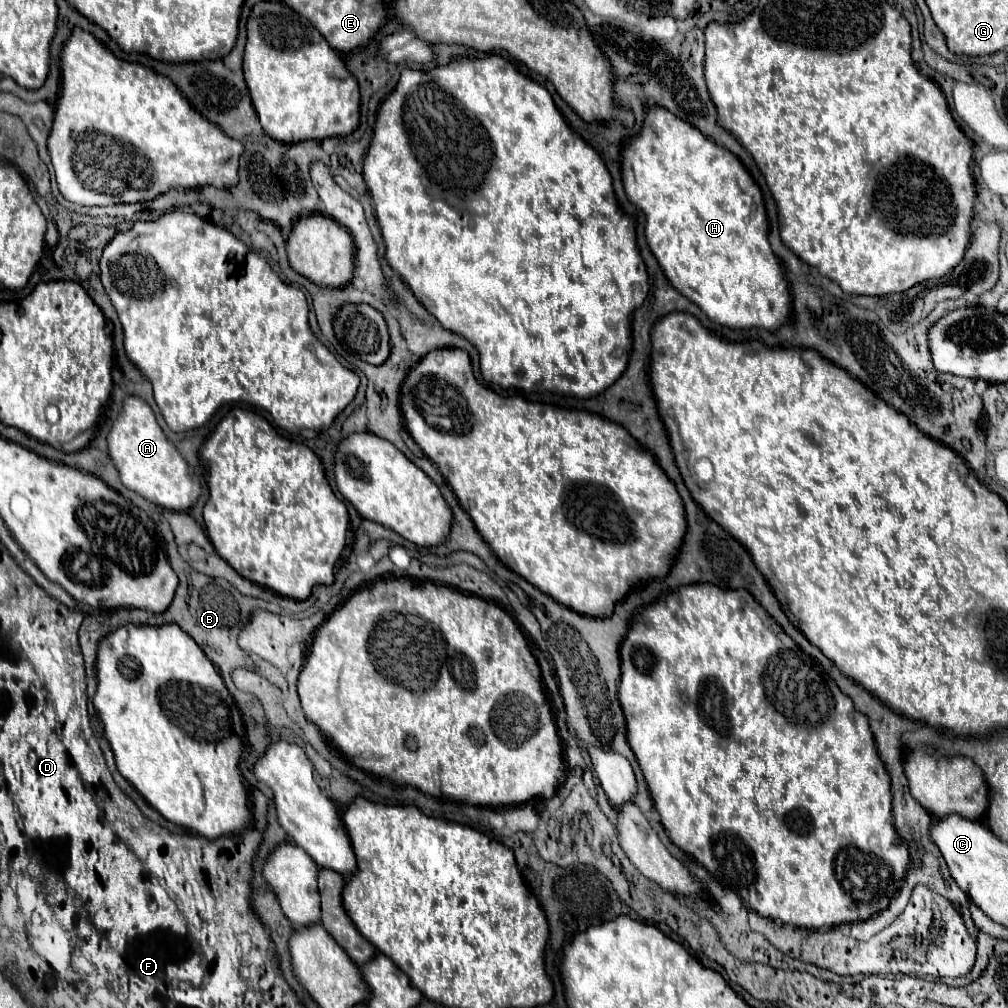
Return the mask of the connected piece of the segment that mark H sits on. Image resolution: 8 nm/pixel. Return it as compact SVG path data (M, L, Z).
M650 107L646 111L646 121L644 121L644 129L638 137L630 139L624 149L622 149L622 179L624 179L624 189L628 199L638 205L644 215L646 215L646 241L654 253L654 257L658 259L660 267L664 269L668 281L682 293L686 295L690 301L694 301L706 315L710 321L730 327L730 329L768 329L770 333L776 333L792 315L792 295L790 295L790 287L784 275L784 267L782 261L776 257L776 253L772 251L770 243L768 243L768 219L766 219L766 207L764 207L764 199L760 193L760 187L754 183L754 179L748 175L748 171L744 169L742 161L730 153L728 149L716 145L712 139L706 139L696 127L690 127L690 123L678 119L674 113L662 109L662 107Z

